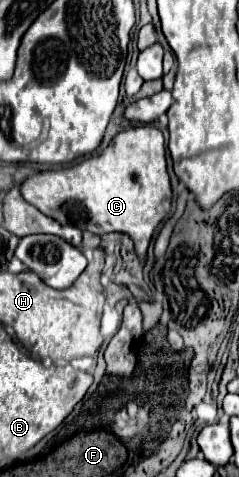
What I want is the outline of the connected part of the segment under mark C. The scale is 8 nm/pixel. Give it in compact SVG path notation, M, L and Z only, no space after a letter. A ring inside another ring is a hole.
M150 124L126 128L104 150L86 156L82 162L26 178L20 192L26 202L60 224L74 224L94 234L128 234L134 240L136 254L144 260L156 226L170 214L172 188L166 170L164 136Z

